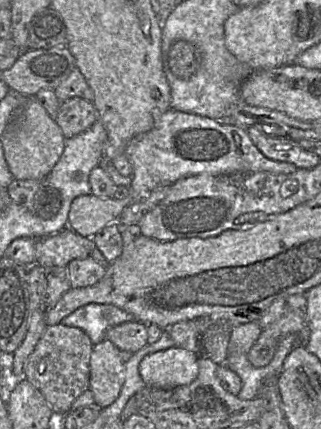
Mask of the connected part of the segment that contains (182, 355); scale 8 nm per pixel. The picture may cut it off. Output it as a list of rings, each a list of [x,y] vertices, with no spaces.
[[[180,347],[145,356],[139,365],[139,374],[146,386],[173,389],[190,384],[198,374],[200,355]]]

